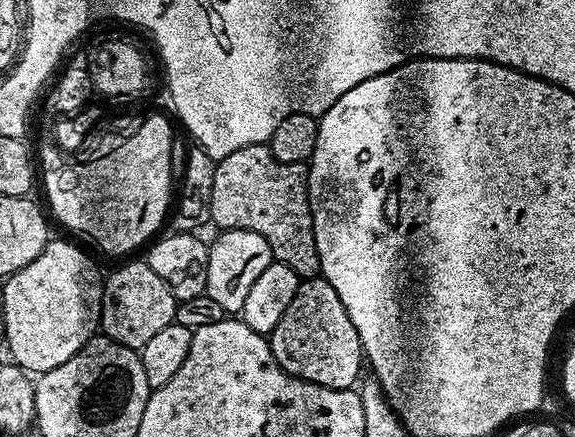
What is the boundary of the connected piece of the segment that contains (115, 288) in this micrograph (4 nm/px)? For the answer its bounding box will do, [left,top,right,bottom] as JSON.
[100,260,178,351]

